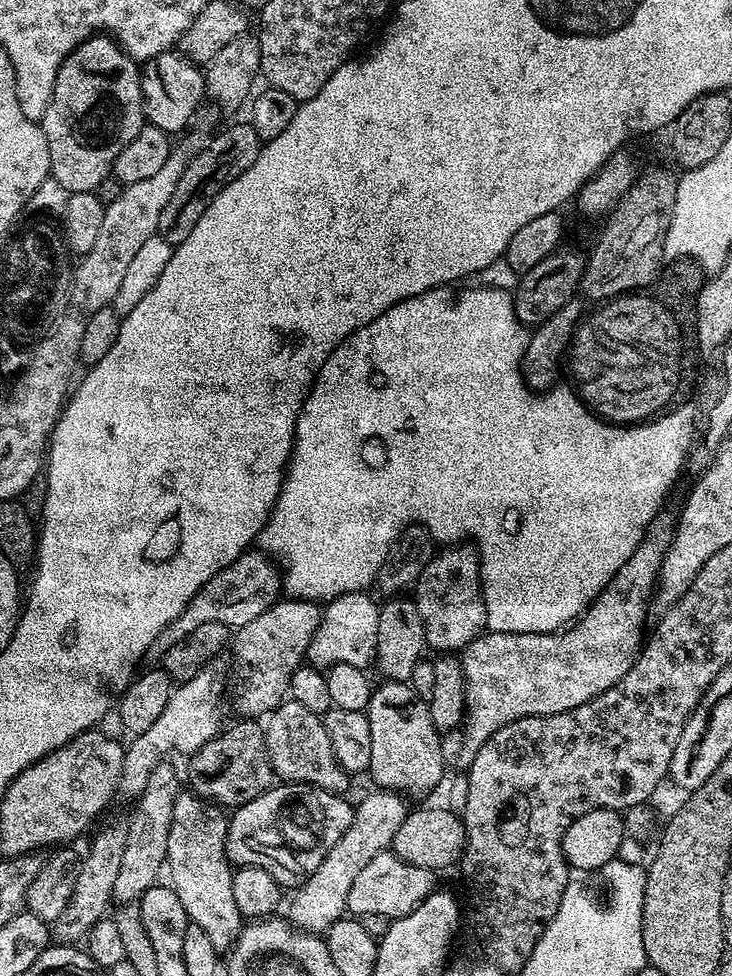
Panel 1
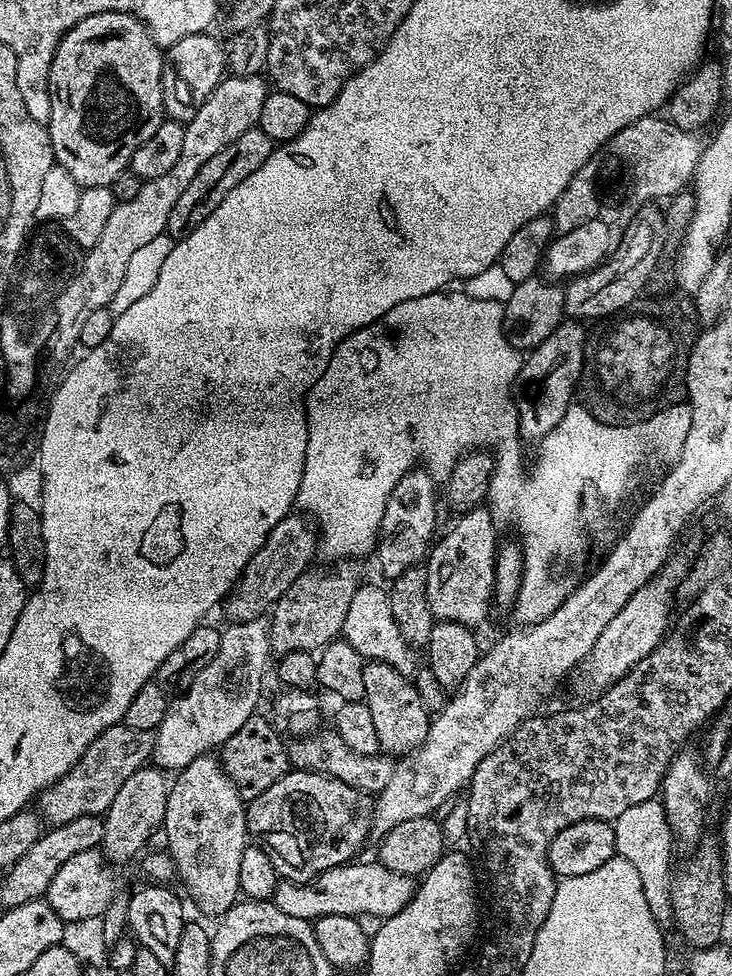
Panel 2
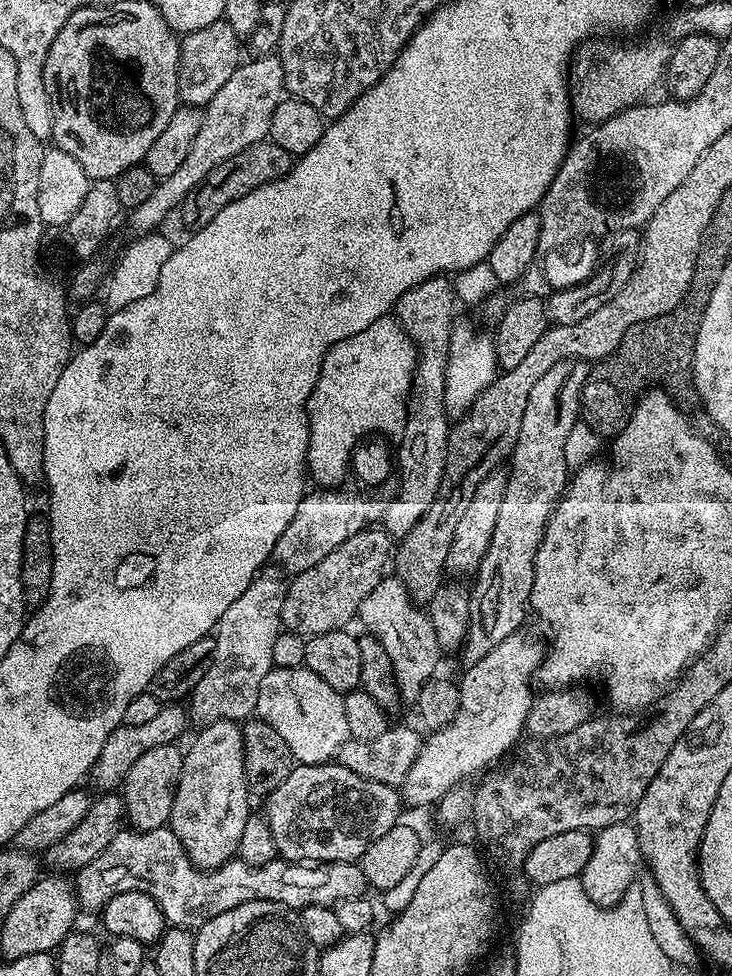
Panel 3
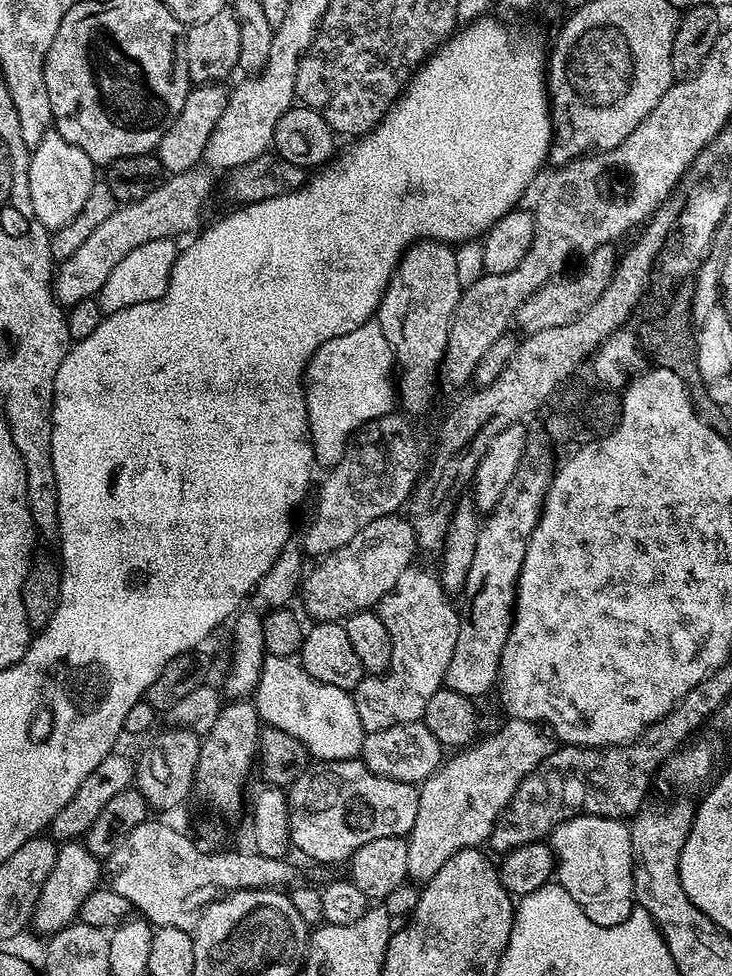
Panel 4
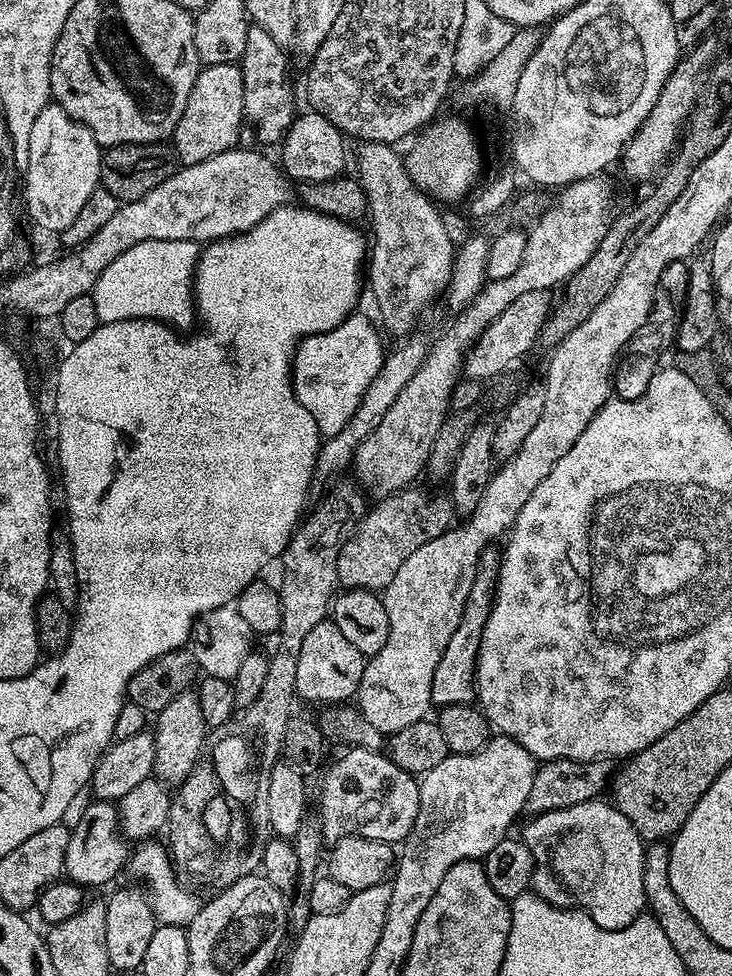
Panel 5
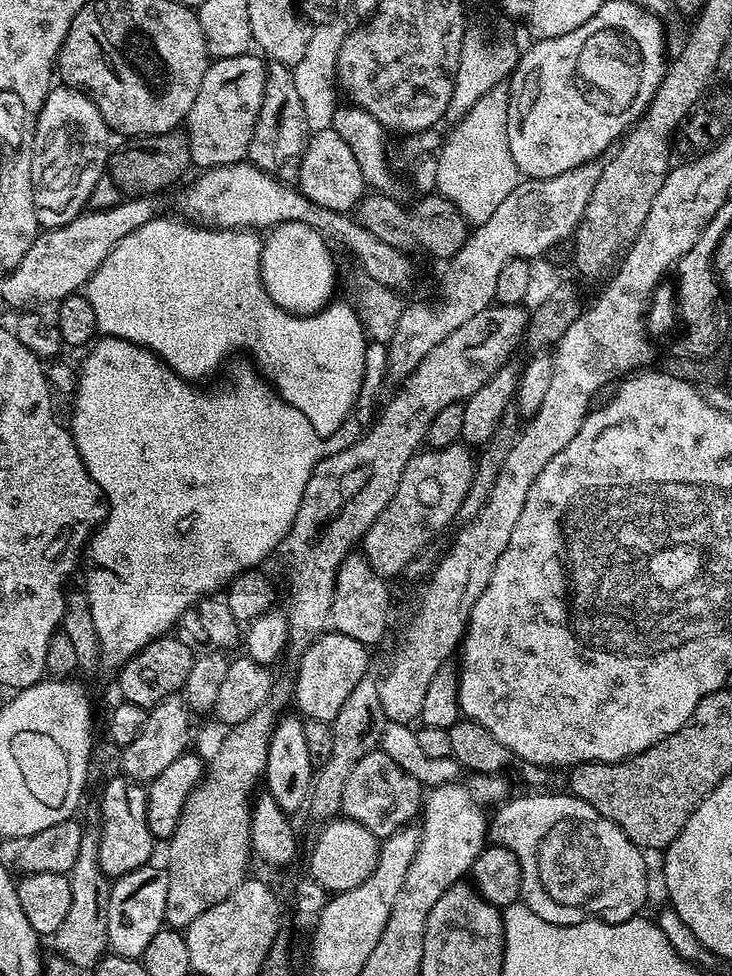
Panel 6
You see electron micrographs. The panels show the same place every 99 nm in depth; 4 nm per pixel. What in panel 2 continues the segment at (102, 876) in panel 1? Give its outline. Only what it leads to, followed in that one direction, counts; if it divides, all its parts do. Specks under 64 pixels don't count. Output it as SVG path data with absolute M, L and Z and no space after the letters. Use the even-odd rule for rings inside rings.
M156 766L139 768L118 790L114 802L110 802L104 813L104 842L102 851L109 861L128 860L131 856L139 857L145 851L144 843L152 836L152 831L159 829L166 814L169 777Z

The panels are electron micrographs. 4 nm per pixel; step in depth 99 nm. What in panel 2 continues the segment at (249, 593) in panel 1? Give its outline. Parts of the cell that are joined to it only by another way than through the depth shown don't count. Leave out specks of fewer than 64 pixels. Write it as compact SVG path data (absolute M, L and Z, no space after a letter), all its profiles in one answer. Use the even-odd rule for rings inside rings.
M289 514L264 537L264 544L250 558L246 570L240 575L236 587L228 593L228 620L232 622L263 617L279 600L290 585L298 582L300 575L313 567L312 559L318 556L318 532L311 519L300 514Z

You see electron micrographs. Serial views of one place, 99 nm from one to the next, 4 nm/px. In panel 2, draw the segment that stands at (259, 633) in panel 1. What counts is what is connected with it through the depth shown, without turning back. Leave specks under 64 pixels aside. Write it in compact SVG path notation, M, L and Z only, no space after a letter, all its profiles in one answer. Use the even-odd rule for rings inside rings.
M340 562L335 565L336 572L309 570L290 585L290 590L282 594L270 612L269 642L273 653L315 653L343 633L346 610L350 610L350 602L362 583L361 577L356 577L356 566L352 562Z

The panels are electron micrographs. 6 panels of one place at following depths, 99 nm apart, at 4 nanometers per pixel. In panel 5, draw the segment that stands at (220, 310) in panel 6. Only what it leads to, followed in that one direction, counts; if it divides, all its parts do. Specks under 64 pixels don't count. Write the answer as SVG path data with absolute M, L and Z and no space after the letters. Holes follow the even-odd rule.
M144 241L119 254L110 266L103 270L90 293L98 310L100 323L109 324L119 320L159 320L177 330L188 330L194 324L194 277L196 261L202 248L194 241ZM361 314L347 316L334 330L299 341L292 358L292 385L296 400L314 414L321 437L338 434L358 409L371 380L384 362L386 348L380 345L377 325Z

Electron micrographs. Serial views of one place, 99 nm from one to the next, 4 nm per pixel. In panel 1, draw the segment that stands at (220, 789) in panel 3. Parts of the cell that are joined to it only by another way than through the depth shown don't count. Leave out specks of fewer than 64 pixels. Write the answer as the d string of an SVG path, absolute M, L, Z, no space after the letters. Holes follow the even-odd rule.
M191 790L181 791L174 802L166 861L167 875L172 875L170 886L178 894L178 902L182 902L182 910L186 910L191 923L202 926L221 954L235 944L242 927L242 917L234 903L234 865L228 859L228 822L221 805Z

